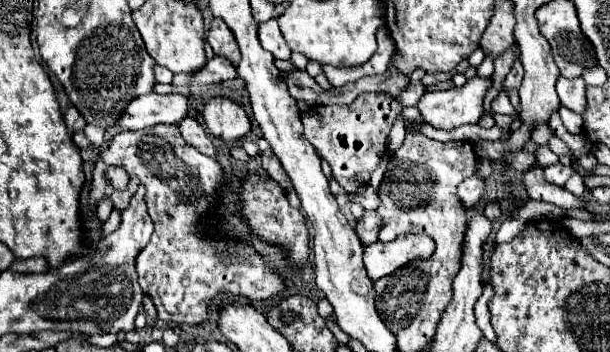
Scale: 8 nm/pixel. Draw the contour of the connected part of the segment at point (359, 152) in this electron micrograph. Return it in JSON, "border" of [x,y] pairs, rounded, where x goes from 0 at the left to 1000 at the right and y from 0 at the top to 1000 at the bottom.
{"border":[[[597,261],[570,301],[515,301],[495,318],[498,386],[528,455],[544,477],[551,517],[570,545],[584,545],[607,517],[607,494],[636,438],[636,381],[659,318],[659,295],[630,261]]]}

